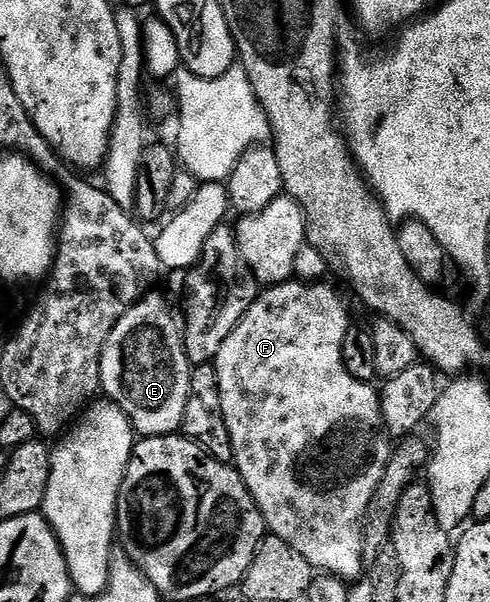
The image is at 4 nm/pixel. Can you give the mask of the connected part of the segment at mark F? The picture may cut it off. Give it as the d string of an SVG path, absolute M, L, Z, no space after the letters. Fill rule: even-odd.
M293 279L283 281L281 285L269 285L256 298L255 303L246 311L246 315L238 323L238 327L222 343L222 351L218 351L215 359L216 374L222 399L222 413L226 419L232 439L232 458L234 468L244 480L244 486L252 493L260 514L264 516L264 524L271 536L282 539L298 551L310 563L313 570L333 573L333 578L349 583L360 572L366 569L364 563L364 517L368 514L370 499L382 483L382 475L386 471L386 463L392 457L394 448L390 434L384 423L384 412L380 406L380 393L372 390L367 381L354 379L344 362L344 344L350 332L348 325L348 305L340 298L340 293L332 285L326 285L323 280L301 281Z

